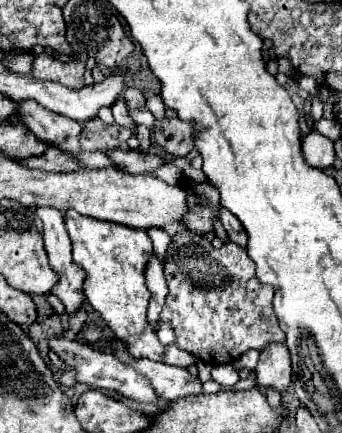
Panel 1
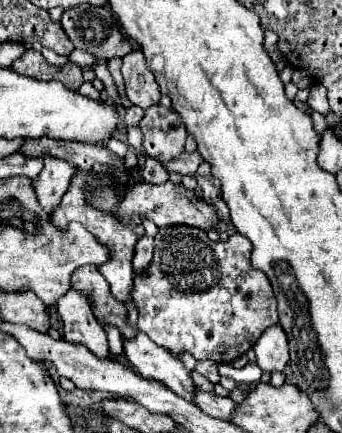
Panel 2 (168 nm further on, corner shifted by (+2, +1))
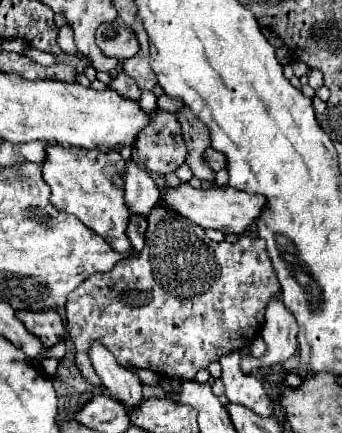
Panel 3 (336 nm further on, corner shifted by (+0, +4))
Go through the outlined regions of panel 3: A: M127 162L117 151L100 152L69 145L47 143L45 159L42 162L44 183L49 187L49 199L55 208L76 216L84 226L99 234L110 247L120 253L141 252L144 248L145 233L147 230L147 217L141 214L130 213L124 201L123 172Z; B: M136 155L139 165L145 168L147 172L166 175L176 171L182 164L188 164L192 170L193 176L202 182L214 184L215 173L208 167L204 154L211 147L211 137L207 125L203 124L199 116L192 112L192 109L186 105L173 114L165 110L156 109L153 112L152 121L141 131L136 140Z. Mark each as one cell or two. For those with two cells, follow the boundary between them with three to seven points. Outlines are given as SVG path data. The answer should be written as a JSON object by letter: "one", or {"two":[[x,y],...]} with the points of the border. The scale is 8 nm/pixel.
{"A":{"two":[[129,212],[125,235],[133,250]]},"B":{"two":[[174,114],[186,148],[185,162]]}}

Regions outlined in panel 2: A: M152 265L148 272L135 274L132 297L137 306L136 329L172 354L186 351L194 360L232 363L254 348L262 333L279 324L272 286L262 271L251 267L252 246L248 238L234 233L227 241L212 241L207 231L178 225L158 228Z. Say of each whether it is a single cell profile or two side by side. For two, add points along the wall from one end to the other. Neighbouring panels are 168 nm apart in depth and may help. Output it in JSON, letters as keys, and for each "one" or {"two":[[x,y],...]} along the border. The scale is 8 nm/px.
{"A":"one"}

